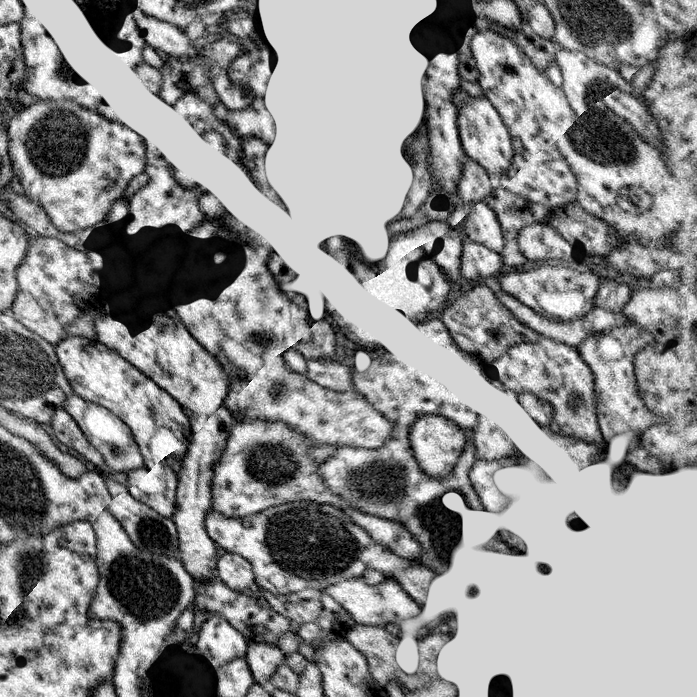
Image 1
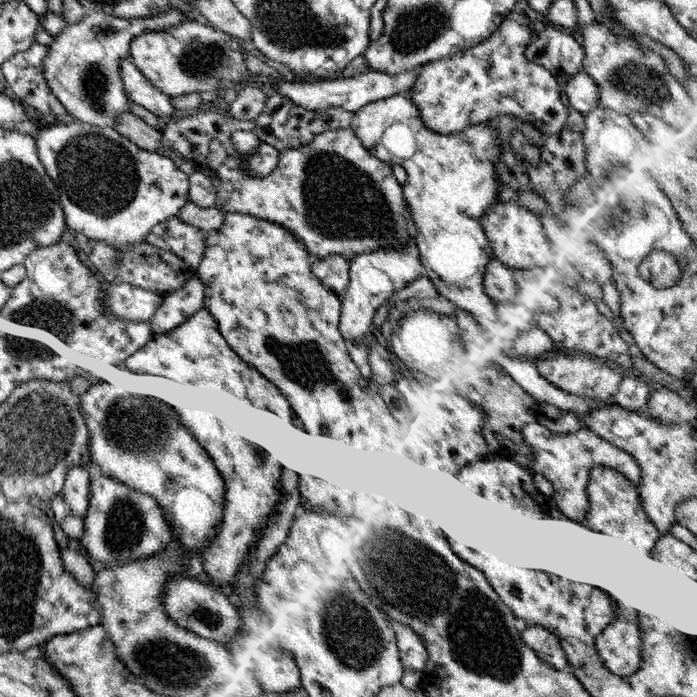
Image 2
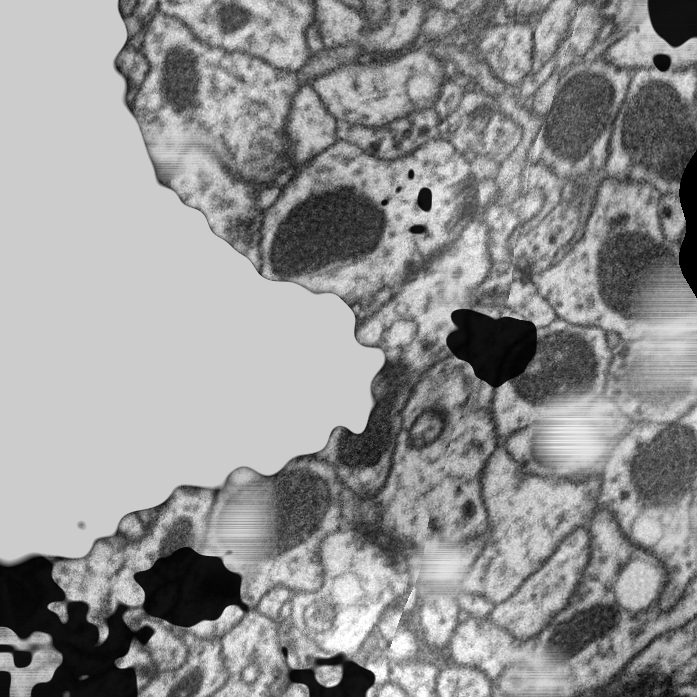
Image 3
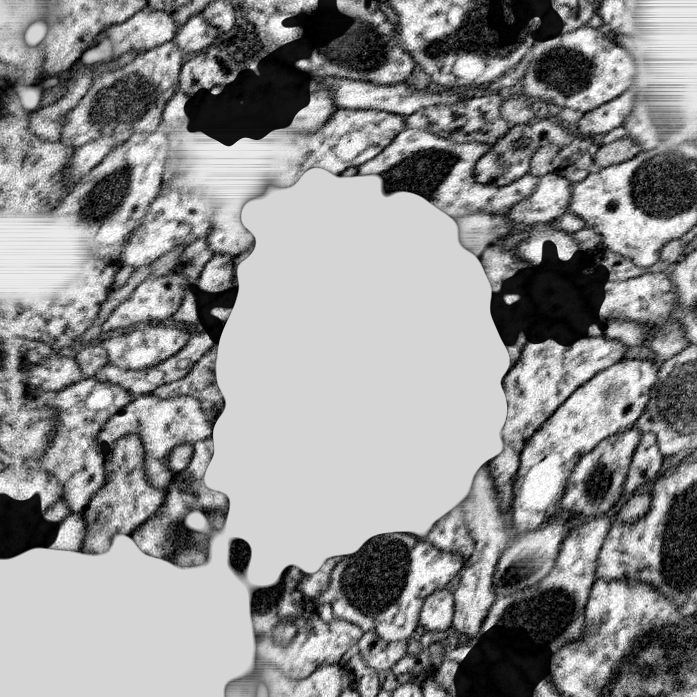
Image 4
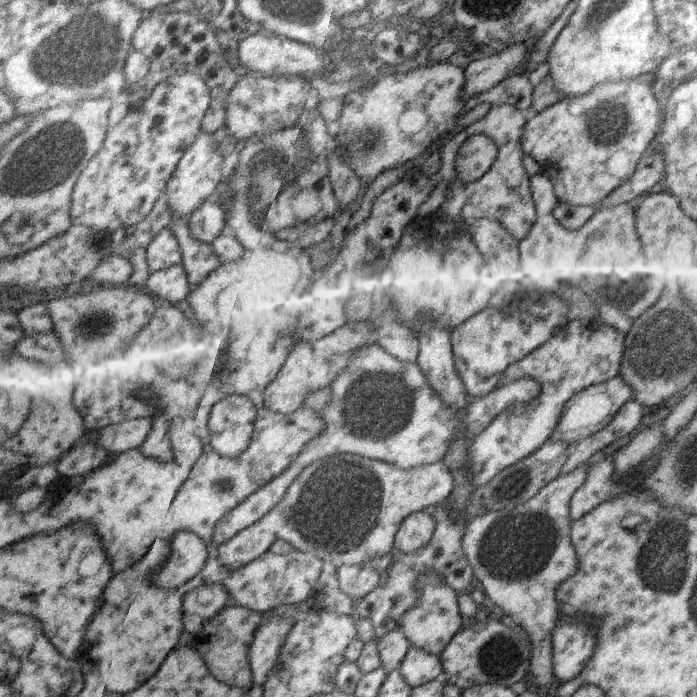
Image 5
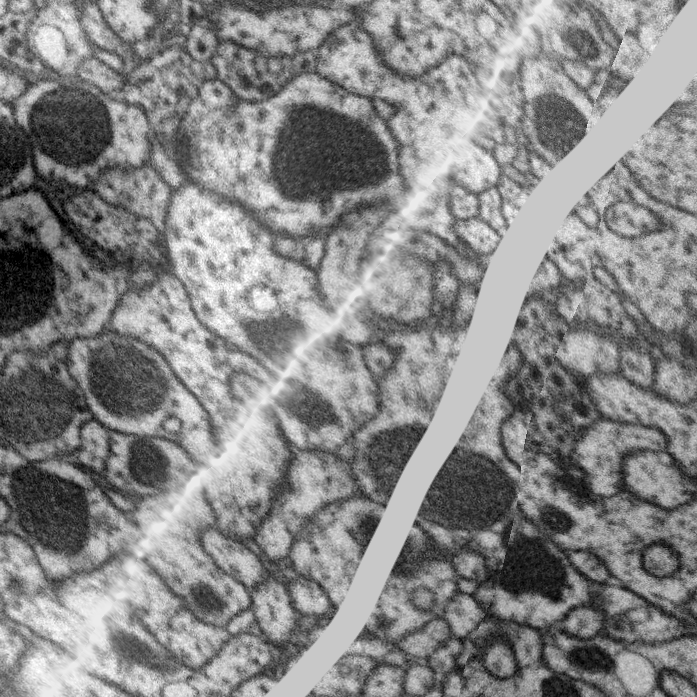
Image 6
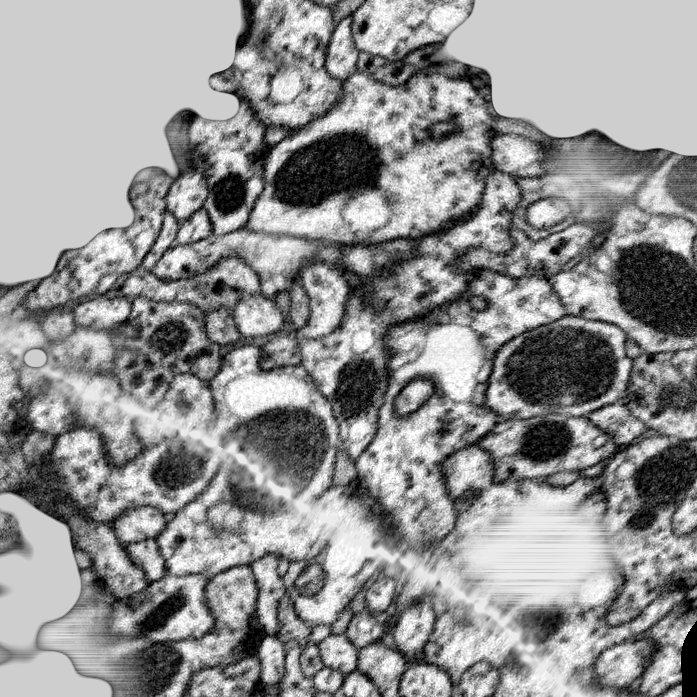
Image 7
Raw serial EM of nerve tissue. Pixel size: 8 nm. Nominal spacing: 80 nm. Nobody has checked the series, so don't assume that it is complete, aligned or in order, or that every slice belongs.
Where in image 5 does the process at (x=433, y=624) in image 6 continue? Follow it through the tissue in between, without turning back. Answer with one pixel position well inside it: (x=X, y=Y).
(x=356, y=581)

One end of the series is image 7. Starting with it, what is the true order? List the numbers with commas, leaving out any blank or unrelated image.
7, 3, 6, 2, 4, 1, 5

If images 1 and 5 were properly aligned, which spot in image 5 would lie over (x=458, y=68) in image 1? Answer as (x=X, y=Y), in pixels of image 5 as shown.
(x=222, y=126)

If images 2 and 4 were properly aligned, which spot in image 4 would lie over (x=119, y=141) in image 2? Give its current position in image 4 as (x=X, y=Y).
(x=646, y=154)

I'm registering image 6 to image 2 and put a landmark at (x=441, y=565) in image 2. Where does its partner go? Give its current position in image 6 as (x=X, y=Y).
(x=493, y=474)

